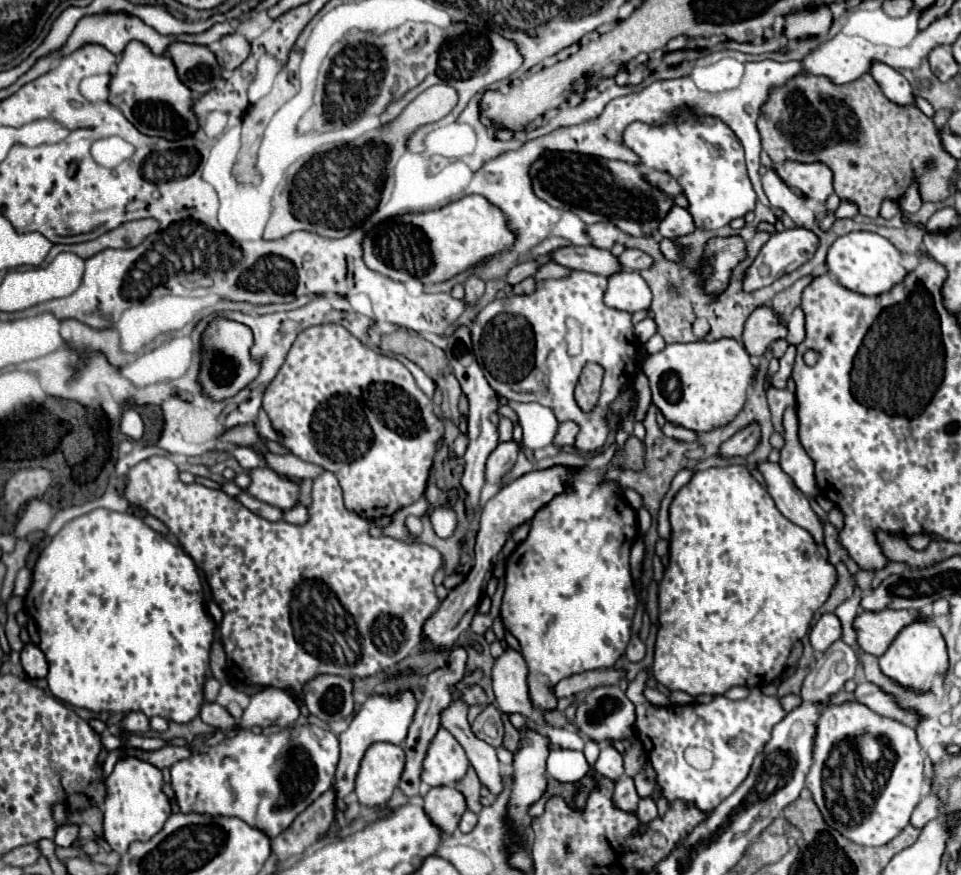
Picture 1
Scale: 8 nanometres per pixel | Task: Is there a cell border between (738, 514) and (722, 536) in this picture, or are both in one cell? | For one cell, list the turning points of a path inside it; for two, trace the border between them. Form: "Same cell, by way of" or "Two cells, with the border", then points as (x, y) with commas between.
Same cell, by way of (728, 524)

